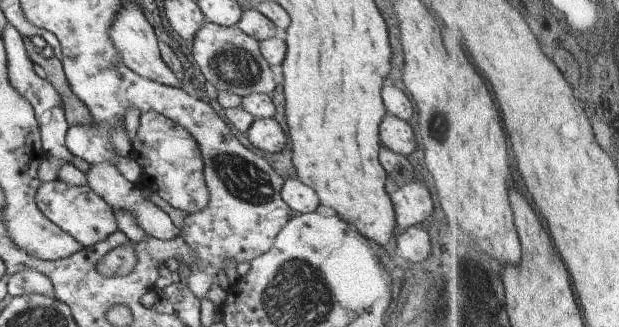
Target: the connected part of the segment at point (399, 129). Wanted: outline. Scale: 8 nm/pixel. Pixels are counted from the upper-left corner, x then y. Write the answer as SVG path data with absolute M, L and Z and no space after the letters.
M386 114L381 124L381 143L396 154L417 158L420 148L416 132L413 123Z

